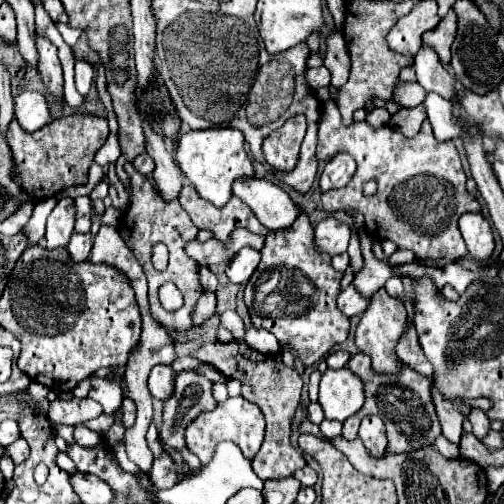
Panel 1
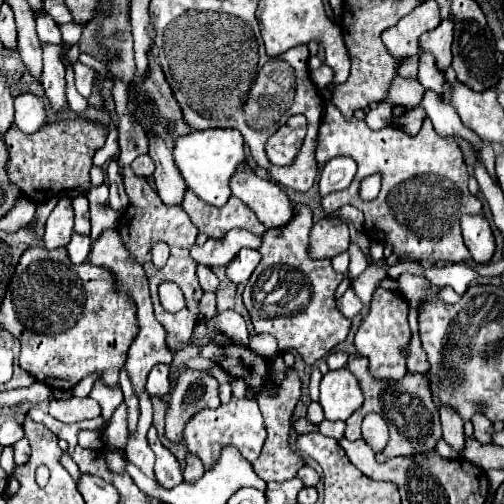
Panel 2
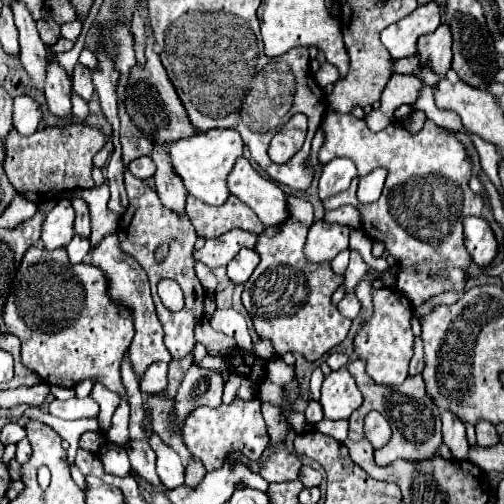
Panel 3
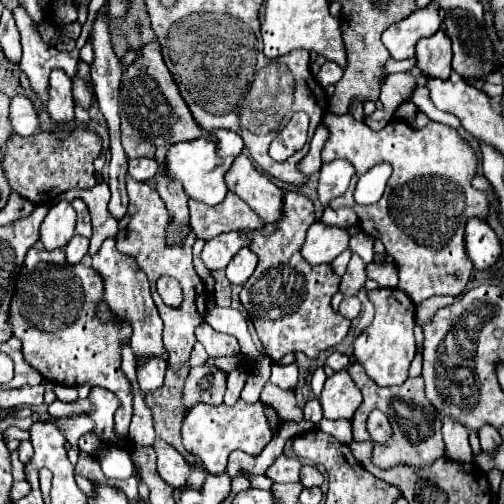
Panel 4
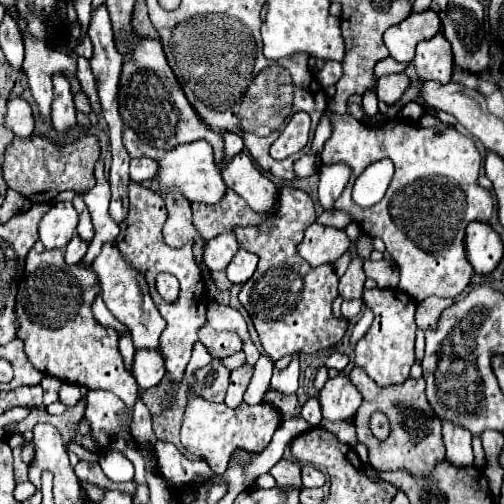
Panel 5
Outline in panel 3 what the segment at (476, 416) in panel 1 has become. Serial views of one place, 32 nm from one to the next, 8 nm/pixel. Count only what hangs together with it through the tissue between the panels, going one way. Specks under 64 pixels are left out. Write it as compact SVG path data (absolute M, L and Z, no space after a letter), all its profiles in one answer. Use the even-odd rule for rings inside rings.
M478 420L474 428L476 428L476 440L478 440L480 446L494 446L494 444L498 444L498 434L496 434L496 430L494 430L494 426L490 422Z

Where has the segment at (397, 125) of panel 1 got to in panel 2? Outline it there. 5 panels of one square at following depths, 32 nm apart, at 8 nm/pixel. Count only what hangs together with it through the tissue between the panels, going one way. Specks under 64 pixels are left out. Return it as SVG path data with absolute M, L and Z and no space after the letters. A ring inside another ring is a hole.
M416 106L416 108L404 110L404 114L394 118L392 124L398 126L400 130L404 130L408 136L416 136L420 126L422 126L422 122L424 122L424 118L426 118L426 112L420 106Z

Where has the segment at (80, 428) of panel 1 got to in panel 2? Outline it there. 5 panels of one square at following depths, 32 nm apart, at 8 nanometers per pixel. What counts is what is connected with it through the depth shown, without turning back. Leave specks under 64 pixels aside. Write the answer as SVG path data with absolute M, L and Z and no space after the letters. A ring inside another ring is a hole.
M80 430L78 432L78 444L82 448L90 448L90 450L100 450L104 446L104 436L102 432L92 432L92 430Z

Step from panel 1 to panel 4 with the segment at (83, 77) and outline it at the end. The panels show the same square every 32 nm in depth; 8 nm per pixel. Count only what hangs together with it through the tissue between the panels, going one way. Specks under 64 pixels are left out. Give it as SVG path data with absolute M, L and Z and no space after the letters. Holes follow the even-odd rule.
M76 72L76 76L74 76L72 84L74 84L74 98L76 98L80 104L84 104L84 108L88 108L88 106L90 106L90 100L92 100L92 90L90 90L92 86L88 86L86 80L78 76L78 72Z

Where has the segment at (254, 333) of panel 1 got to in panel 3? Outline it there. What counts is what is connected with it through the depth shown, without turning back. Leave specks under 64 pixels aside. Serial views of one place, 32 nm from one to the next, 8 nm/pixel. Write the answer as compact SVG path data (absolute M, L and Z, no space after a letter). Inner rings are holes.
M262 338L254 342L254 350L256 350L256 354L258 354L260 358L264 358L264 360L270 360L270 358L272 358L272 354L274 354L274 348L272 348L272 344L270 344L268 340L264 342Z

